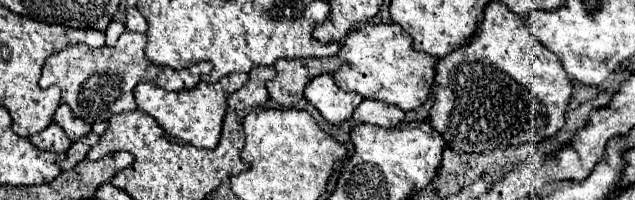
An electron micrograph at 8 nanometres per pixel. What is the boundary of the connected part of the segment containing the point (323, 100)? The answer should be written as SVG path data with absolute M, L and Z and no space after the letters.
M330 74L316 76L304 92L304 98L318 108L318 112L324 116L326 122L330 124L342 124L346 122L356 106L362 102L362 96L350 94L340 90Z

